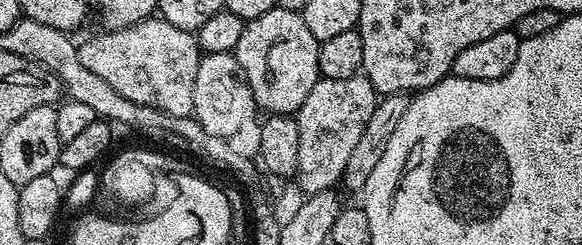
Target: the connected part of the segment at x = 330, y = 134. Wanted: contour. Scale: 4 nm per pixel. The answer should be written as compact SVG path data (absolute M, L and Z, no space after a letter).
M362 74L349 79L320 77L314 84L295 114L300 131L295 182L298 182L303 193L311 195L330 191L342 179L345 165L378 101L378 92Z

